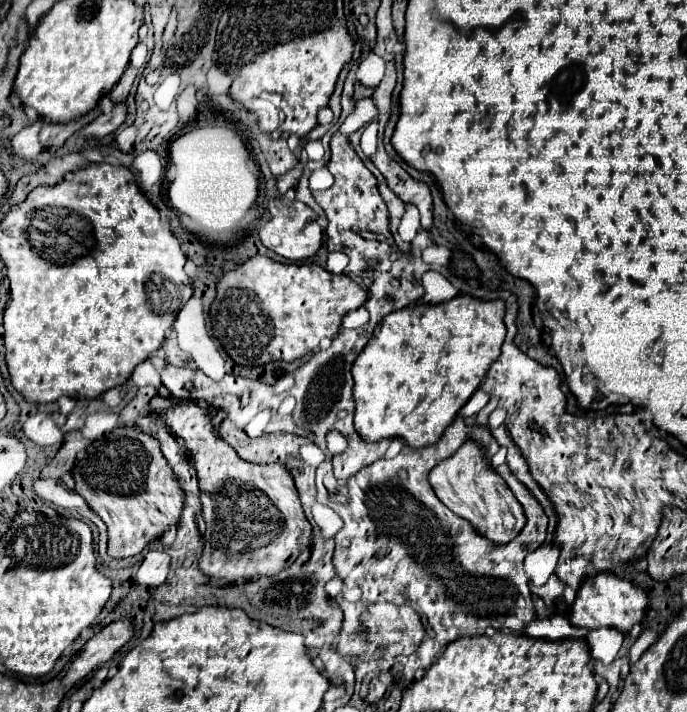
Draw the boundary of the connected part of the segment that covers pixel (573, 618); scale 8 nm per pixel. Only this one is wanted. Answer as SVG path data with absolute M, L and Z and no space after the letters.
M598 573L594 577L588 577L572 603L570 611L570 623L576 627L588 627L588 629L600 629L600 627L618 627L620 631L628 633L634 623L642 621L642 615L646 611L648 597L640 587L634 587L630 579L618 579L614 573Z

